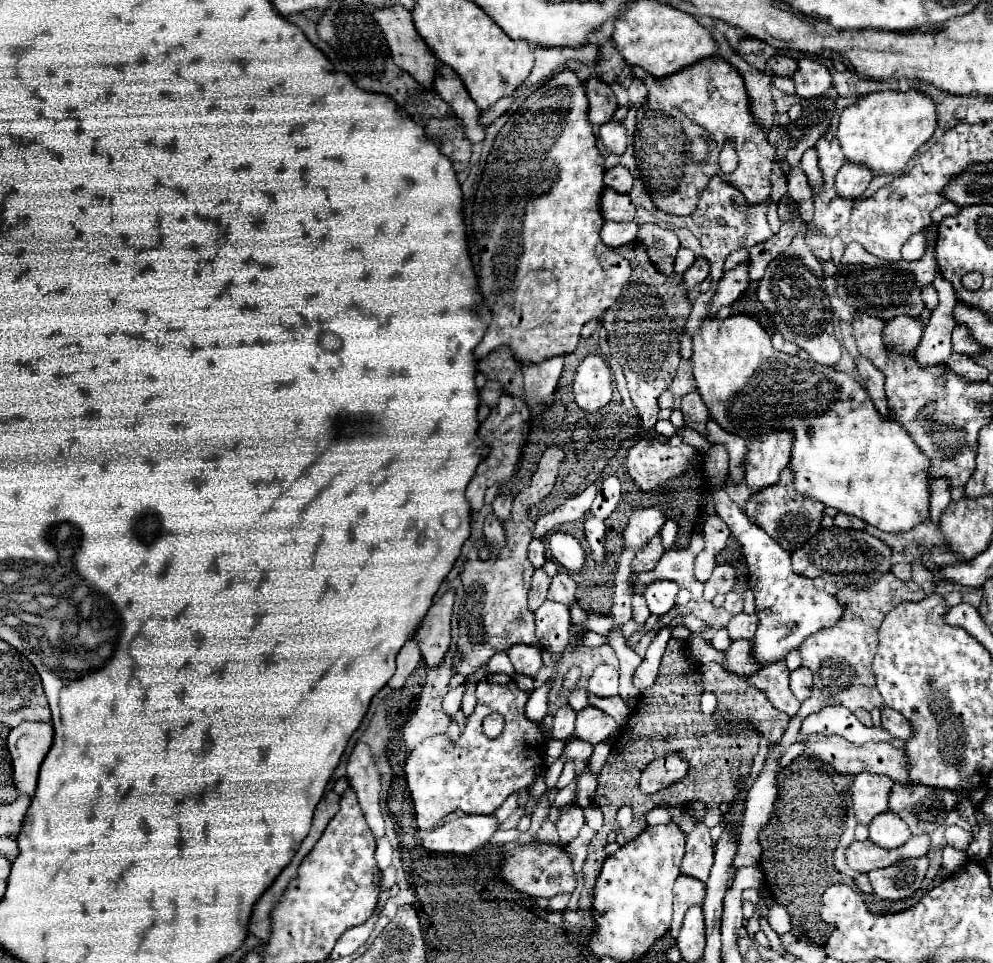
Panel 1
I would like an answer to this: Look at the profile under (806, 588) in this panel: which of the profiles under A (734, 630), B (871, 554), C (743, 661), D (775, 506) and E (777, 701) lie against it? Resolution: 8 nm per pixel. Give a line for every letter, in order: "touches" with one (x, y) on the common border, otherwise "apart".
A: touches (756, 627)
B: touches (796, 572)
C: touches (753, 656)
D: touches (764, 531)
E: touches (774, 661)

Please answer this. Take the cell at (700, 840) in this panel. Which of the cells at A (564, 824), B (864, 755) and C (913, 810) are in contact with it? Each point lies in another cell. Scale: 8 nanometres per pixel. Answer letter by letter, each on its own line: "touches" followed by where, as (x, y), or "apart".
A: apart
B: apart
C: apart

